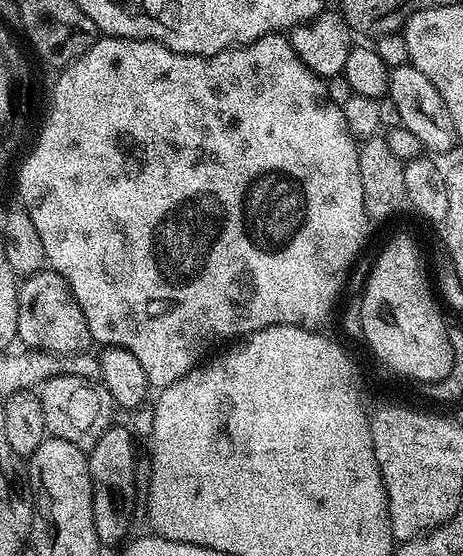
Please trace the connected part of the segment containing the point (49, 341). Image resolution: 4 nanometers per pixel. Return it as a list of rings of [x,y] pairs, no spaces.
[[[44,269],[28,276],[20,284],[17,300],[17,339],[25,342],[26,348],[50,351],[53,354],[75,354],[84,352],[90,346],[91,340],[83,309],[79,309],[67,281],[59,272]]]

